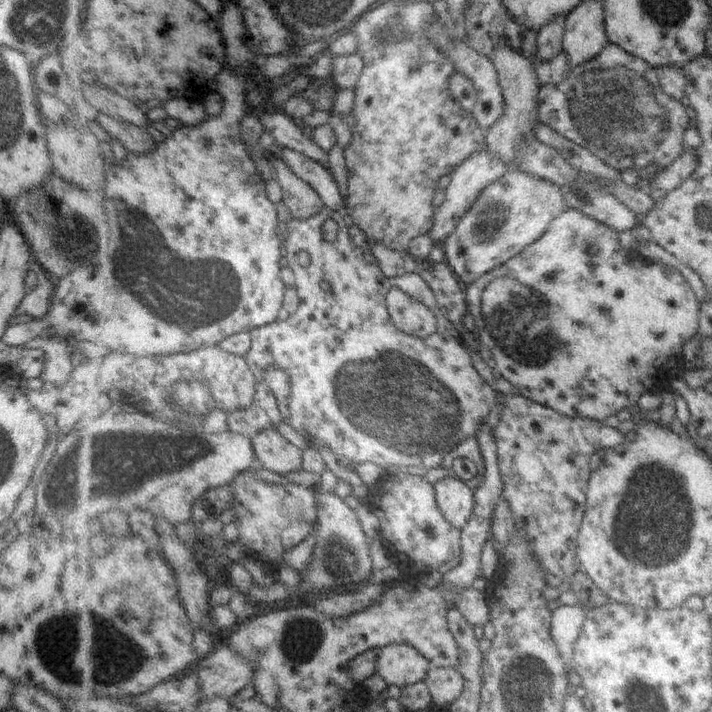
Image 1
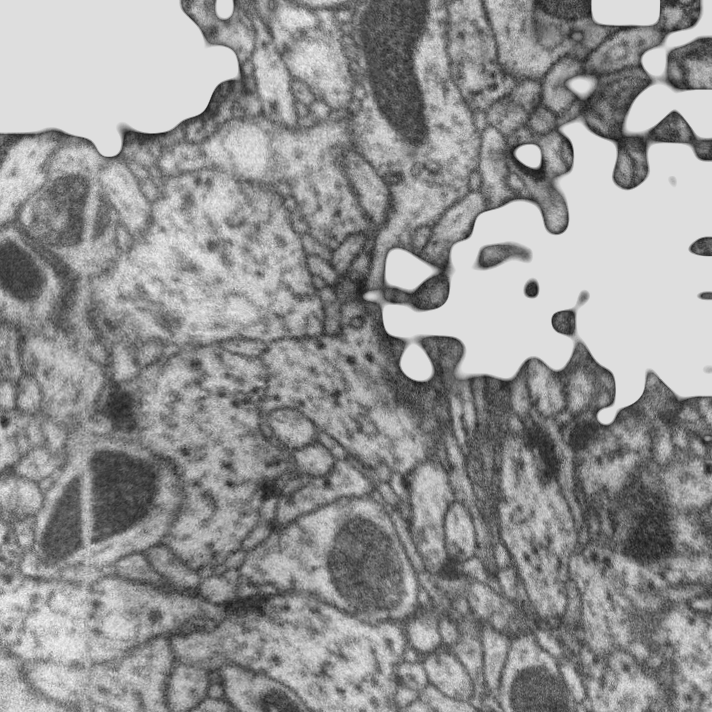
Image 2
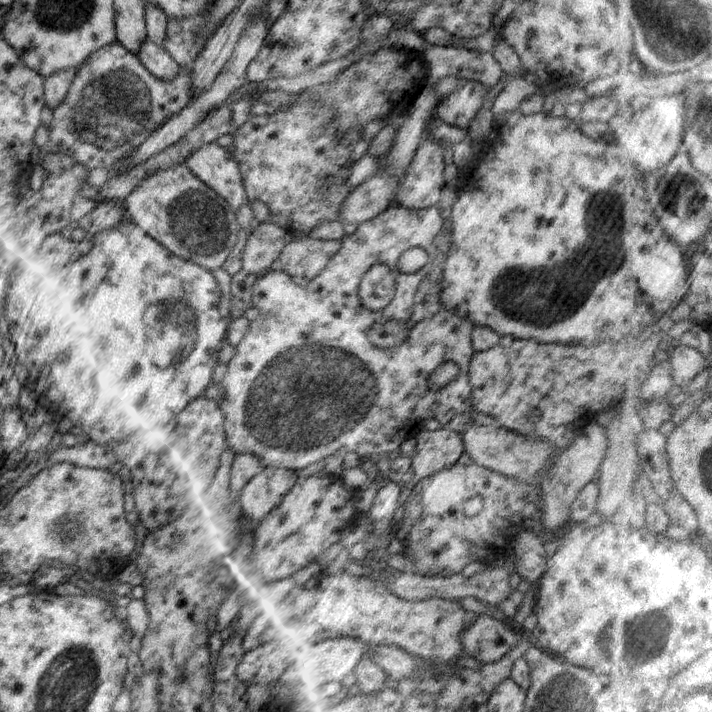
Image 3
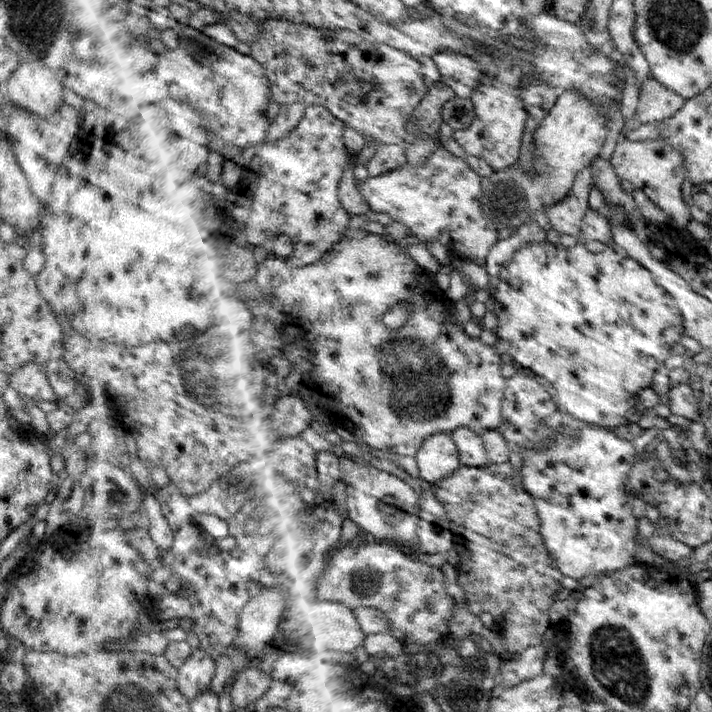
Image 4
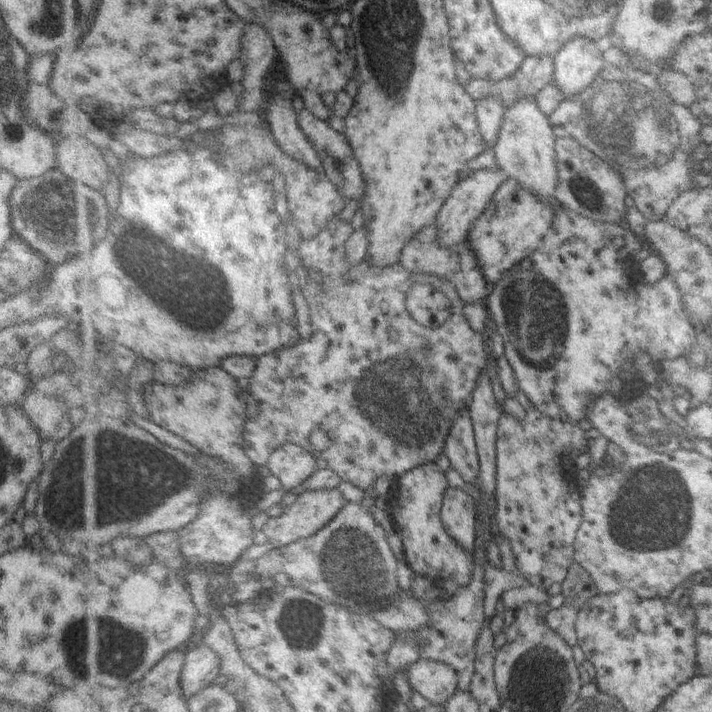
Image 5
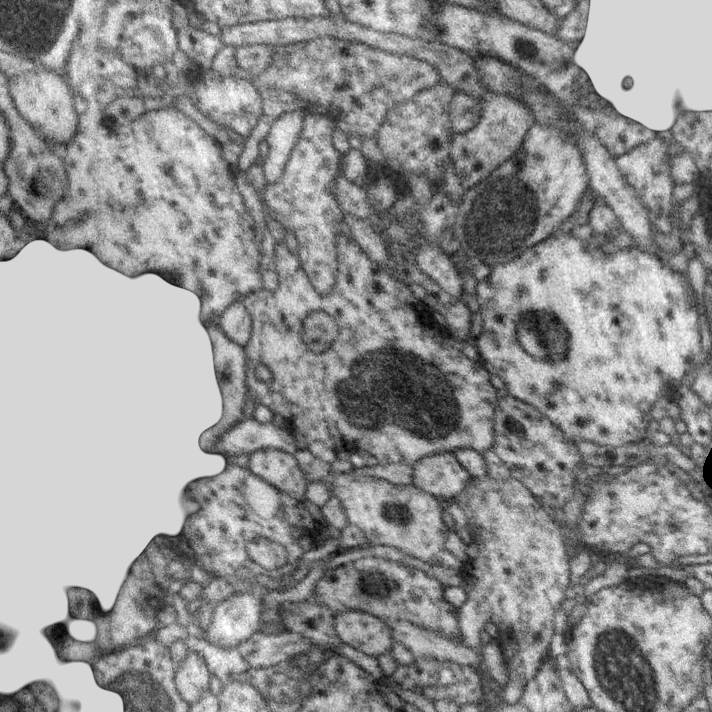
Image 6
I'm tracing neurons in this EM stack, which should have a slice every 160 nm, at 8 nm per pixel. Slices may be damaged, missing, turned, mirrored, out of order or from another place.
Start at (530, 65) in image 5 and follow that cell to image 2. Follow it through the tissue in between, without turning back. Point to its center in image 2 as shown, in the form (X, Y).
(513, 113)

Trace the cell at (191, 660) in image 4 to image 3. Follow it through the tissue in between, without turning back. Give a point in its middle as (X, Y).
(504, 706)

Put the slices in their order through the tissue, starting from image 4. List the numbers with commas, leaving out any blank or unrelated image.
4, 6, 3, 1, 5, 2

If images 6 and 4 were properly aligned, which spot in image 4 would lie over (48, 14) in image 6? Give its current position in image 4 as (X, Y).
(61, 20)

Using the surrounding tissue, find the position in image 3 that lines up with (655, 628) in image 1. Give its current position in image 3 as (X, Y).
(50, 619)

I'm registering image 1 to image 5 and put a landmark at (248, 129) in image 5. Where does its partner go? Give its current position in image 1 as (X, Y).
(244, 143)

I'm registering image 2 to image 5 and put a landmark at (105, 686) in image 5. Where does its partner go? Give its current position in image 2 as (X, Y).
(101, 680)

